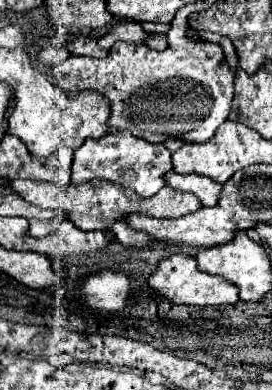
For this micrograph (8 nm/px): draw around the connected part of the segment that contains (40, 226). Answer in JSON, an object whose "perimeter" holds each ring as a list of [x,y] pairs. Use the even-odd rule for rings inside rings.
{"perimeter":[[[56,218],[48,220],[48,222],[44,222],[44,220],[30,220],[28,234],[34,236],[34,238],[42,238],[42,236],[50,234],[54,228],[56,228]]]}

